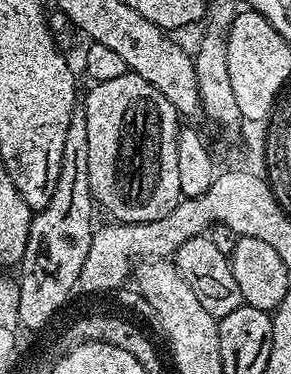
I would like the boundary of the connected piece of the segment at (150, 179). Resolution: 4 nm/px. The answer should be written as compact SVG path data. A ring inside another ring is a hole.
M128 73L113 81L93 84L86 95L86 128L88 129L88 181L94 202L99 208L111 211L115 220L124 223L156 221L164 213L172 213L183 198L179 169L176 166L180 116L172 101L160 93L144 77Z

